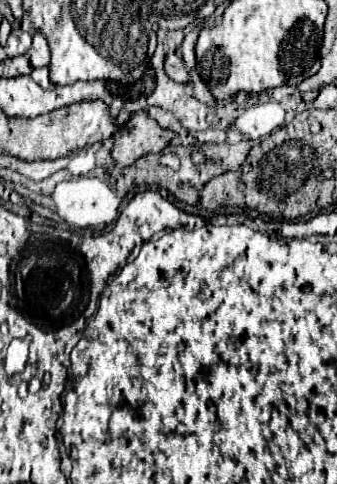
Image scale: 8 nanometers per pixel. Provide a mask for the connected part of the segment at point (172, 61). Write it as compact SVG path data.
M169 53L165 57L165 73L177 83L187 83L189 81L189 73L185 71L185 65L183 65L183 59L181 59L179 53Z

